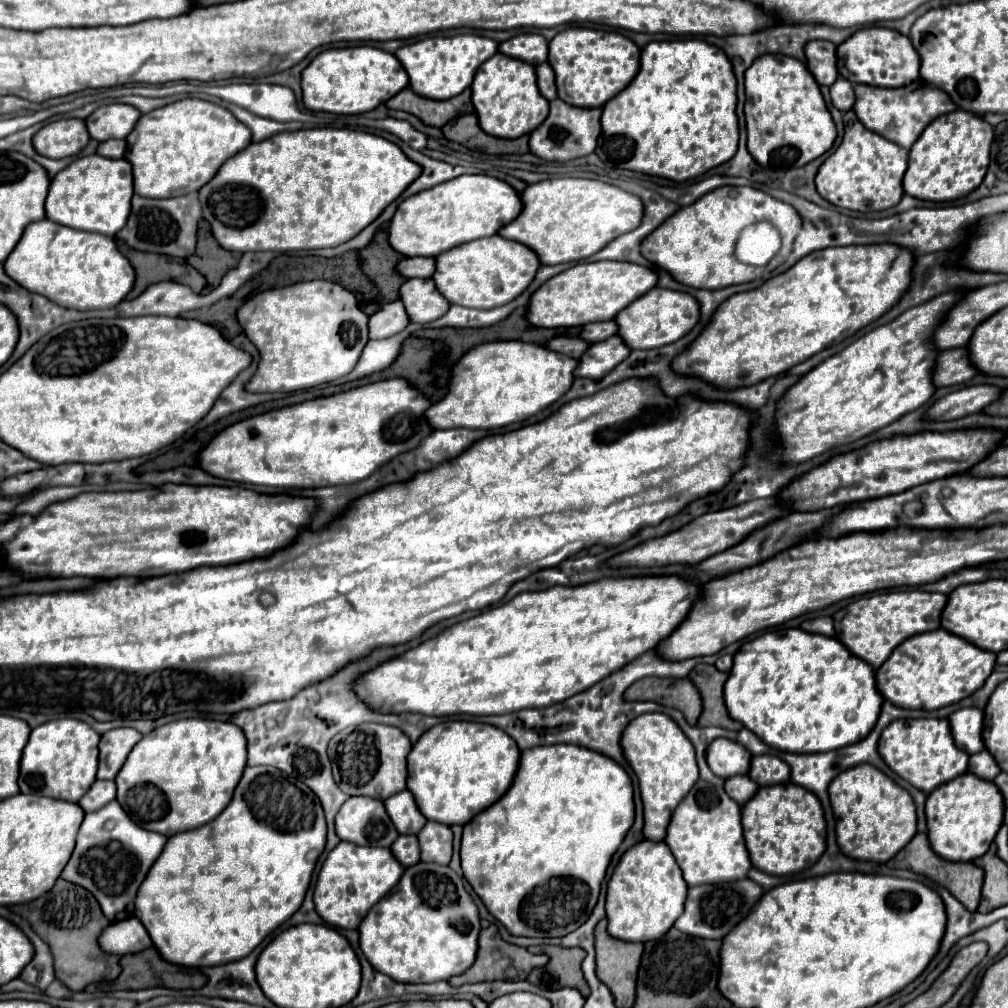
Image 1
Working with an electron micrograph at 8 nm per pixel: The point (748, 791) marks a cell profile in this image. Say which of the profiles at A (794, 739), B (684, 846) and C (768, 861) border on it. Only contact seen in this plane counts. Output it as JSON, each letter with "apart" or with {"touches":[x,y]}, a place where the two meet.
{"A":"apart","B":{"touches":[731,797]},"C":{"touches":[751,797]}}

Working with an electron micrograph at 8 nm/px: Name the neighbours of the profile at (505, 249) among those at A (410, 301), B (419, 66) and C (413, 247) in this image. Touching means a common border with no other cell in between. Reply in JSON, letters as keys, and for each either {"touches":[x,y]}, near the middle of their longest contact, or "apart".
{"A":{"touches":[439,291]},"B":"apart","C":{"touches":[465,242]}}

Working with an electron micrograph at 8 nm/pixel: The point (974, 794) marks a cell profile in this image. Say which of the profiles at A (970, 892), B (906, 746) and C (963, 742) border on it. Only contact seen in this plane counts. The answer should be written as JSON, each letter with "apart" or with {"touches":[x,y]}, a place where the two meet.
{"A":{"touches":[943,857]},"B":{"touches":[946,781]},"C":"apart"}

